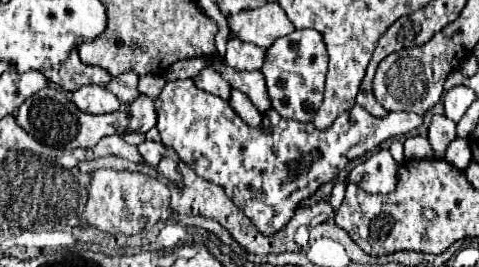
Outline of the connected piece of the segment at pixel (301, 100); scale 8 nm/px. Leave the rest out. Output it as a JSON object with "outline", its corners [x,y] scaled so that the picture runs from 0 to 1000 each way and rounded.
{"outline":[[[618,109],[605,131],[576,146],[572,169],[555,184],[555,221],[547,243],[568,401],[593,446],[651,453],[672,386],[681,266],[685,266],[685,199],[672,131],[660,109]]]}

